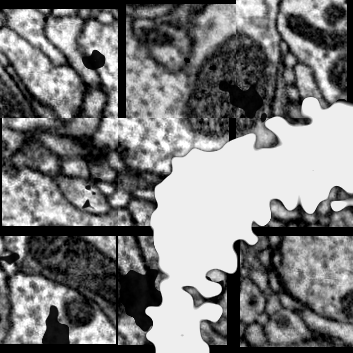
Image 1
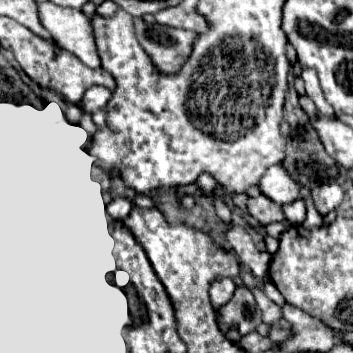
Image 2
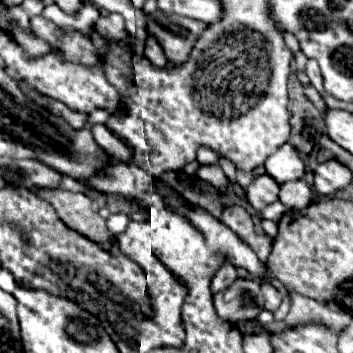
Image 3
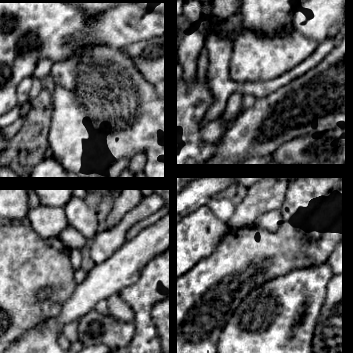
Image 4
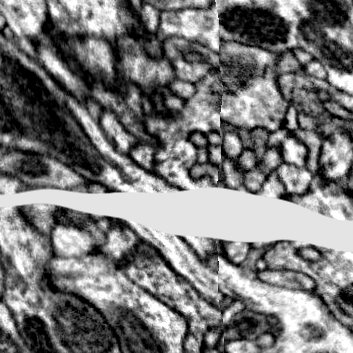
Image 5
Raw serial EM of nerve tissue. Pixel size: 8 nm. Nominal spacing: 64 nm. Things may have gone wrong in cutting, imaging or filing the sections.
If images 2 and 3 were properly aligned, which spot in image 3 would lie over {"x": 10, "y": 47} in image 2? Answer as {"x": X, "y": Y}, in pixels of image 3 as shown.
{"x": 10, "y": 62}

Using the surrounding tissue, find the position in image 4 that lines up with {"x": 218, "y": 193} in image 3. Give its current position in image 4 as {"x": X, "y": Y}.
{"x": 126, "y": 221}

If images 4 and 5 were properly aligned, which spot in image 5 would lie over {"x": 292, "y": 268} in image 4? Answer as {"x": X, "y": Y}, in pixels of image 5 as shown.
{"x": 49, "y": 295}

